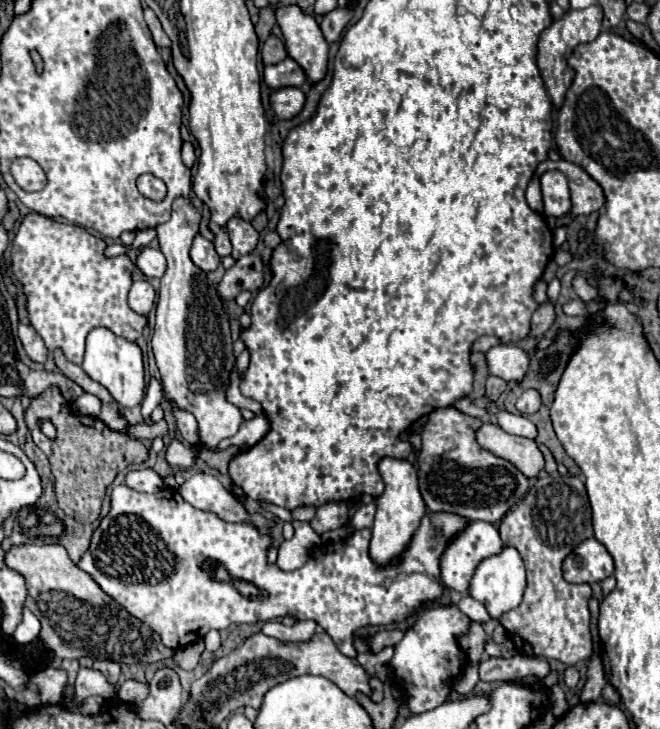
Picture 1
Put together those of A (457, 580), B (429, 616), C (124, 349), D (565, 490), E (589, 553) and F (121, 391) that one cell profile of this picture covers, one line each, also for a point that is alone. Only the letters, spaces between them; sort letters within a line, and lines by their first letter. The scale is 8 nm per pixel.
A
B
C F
D
E

